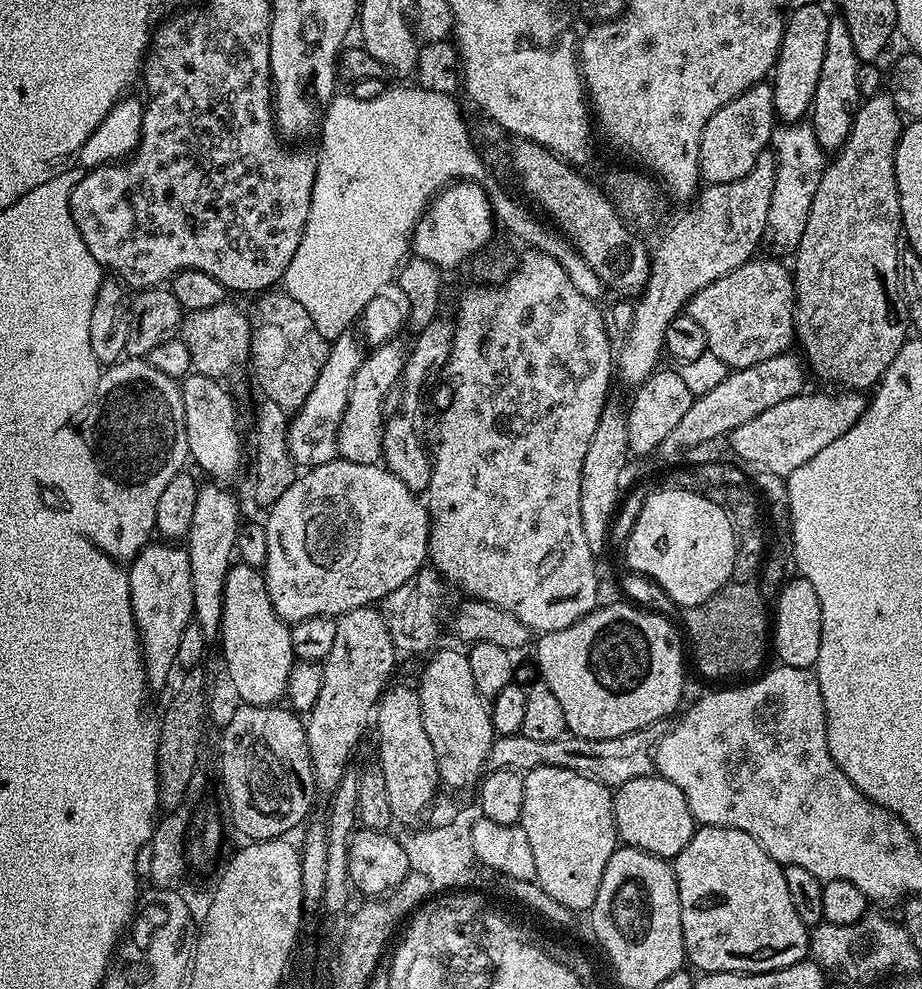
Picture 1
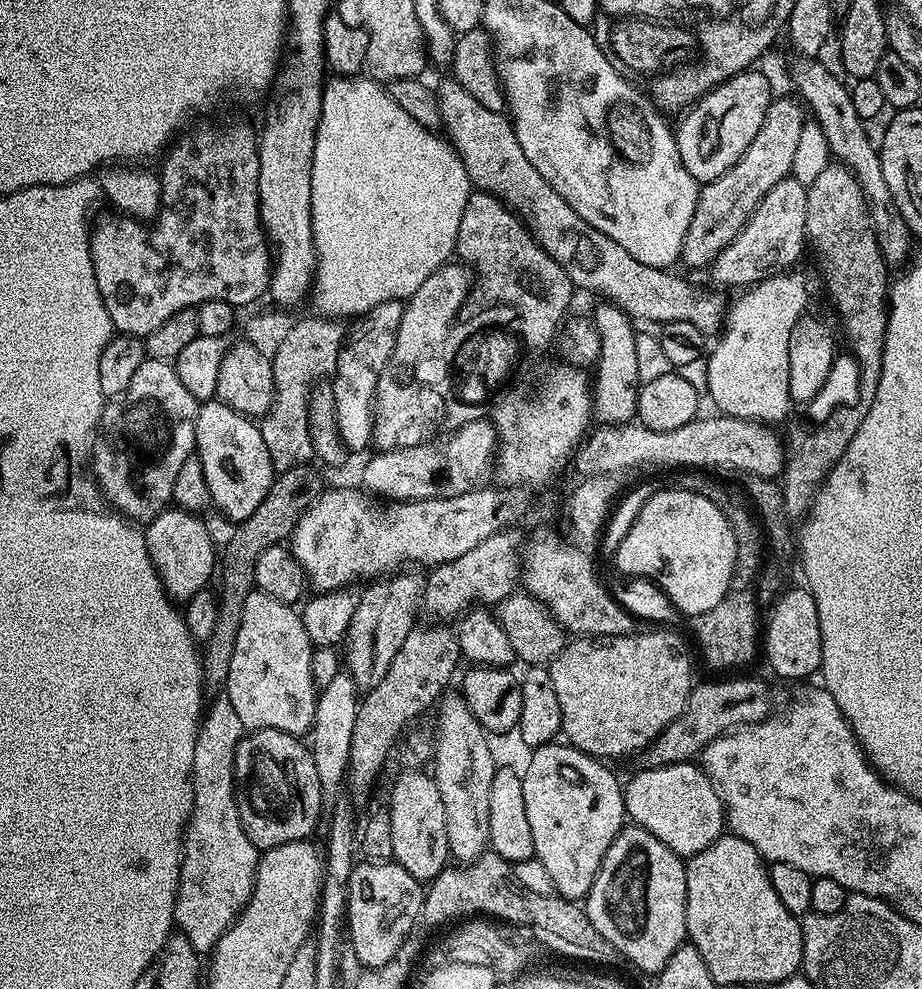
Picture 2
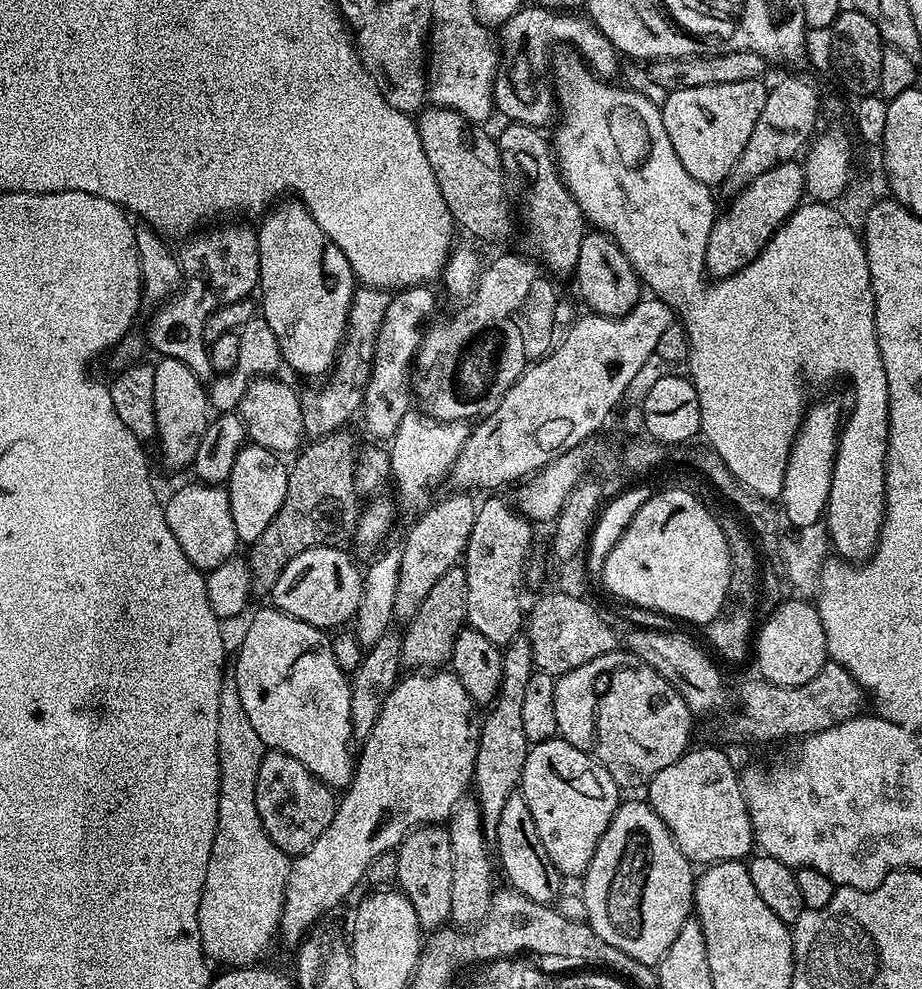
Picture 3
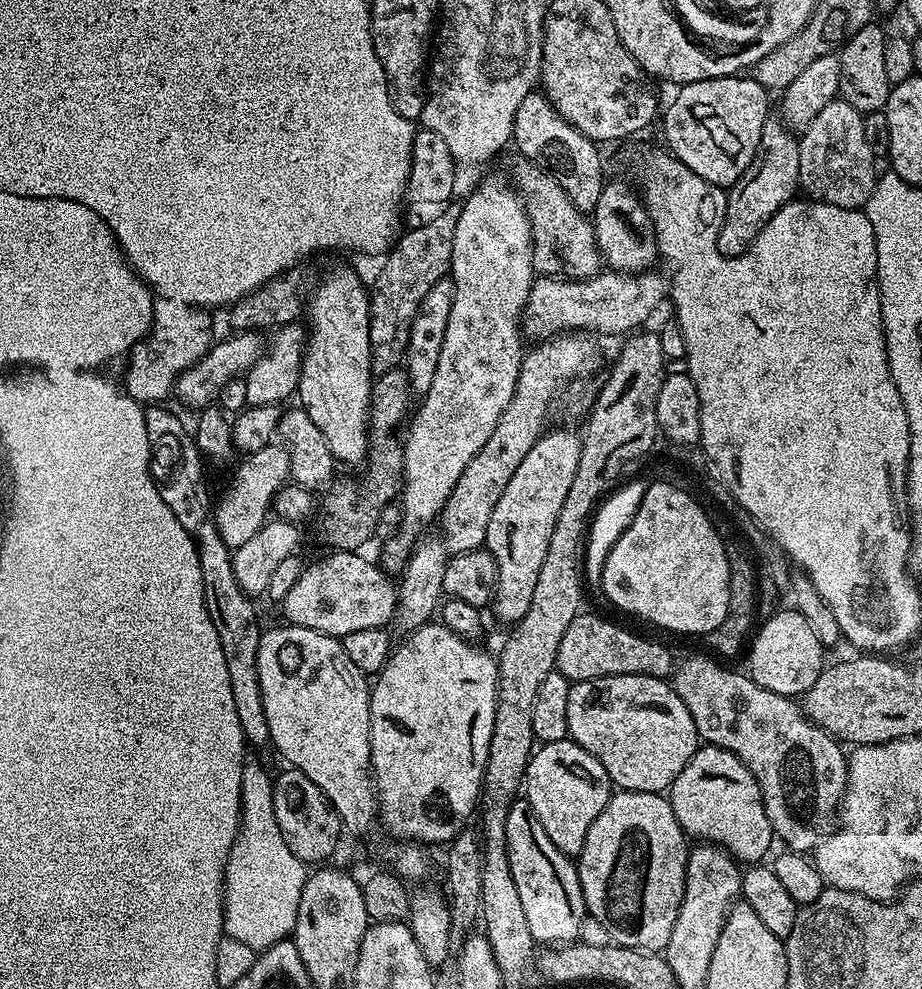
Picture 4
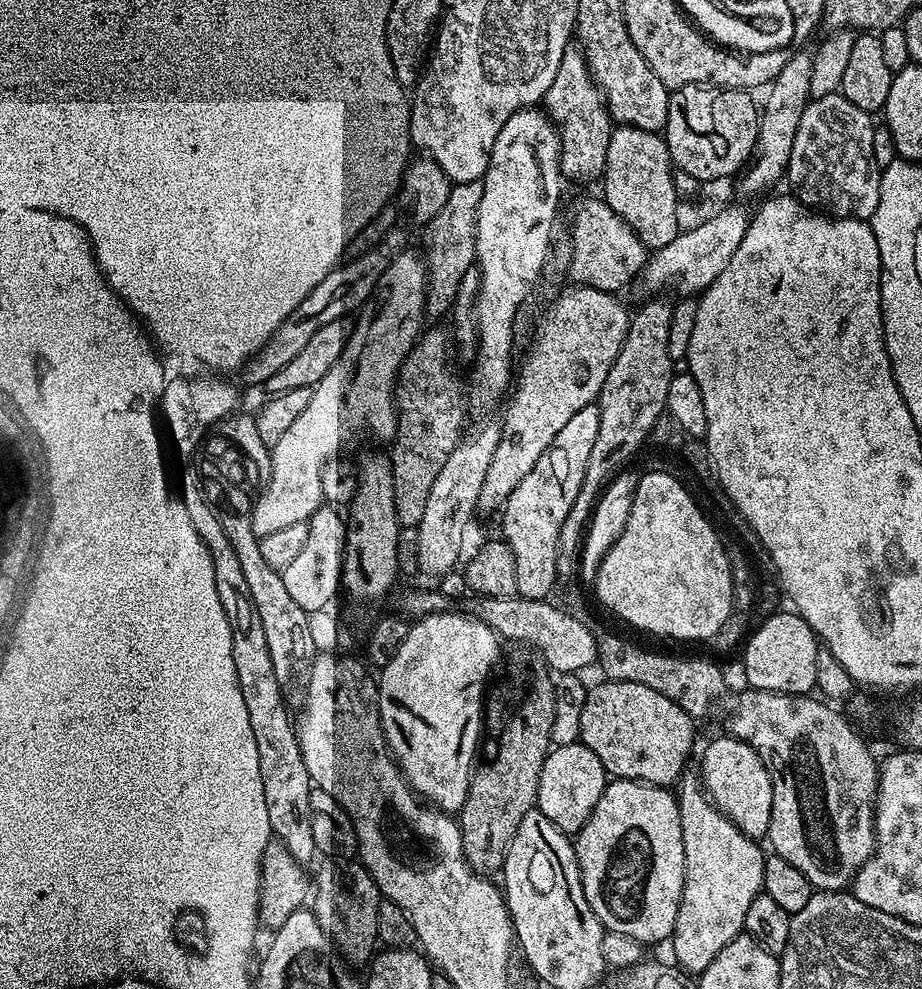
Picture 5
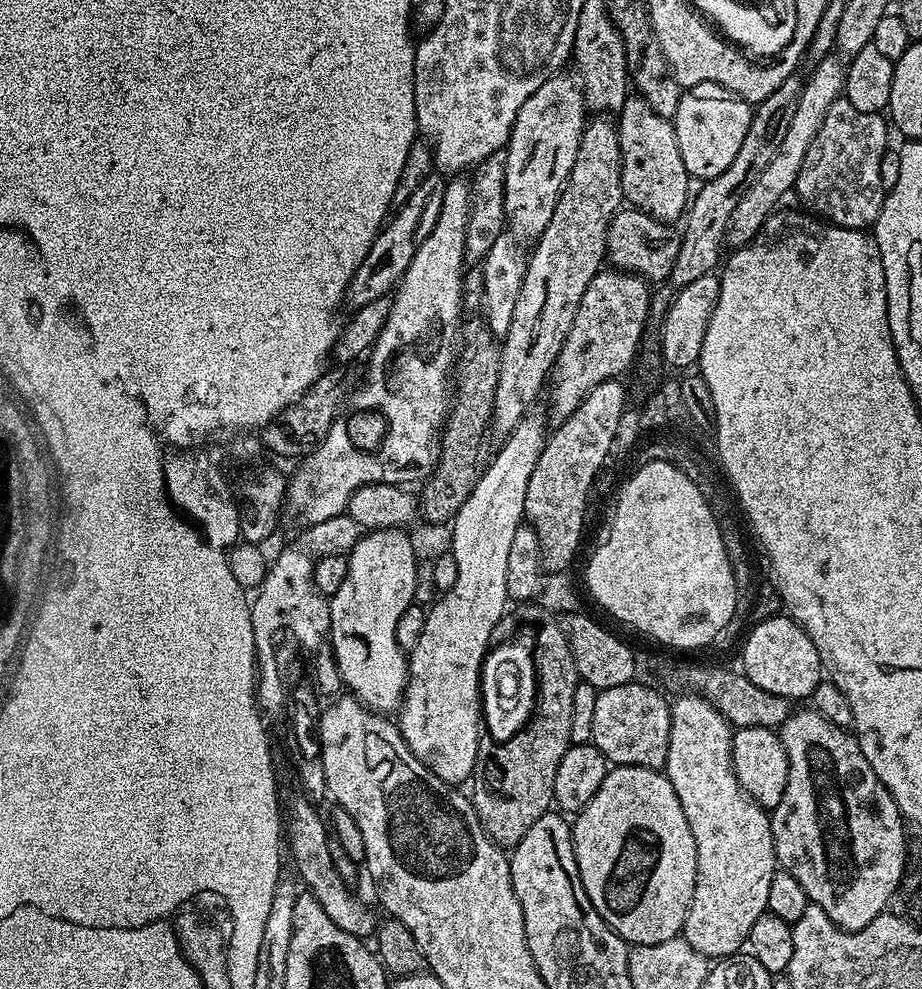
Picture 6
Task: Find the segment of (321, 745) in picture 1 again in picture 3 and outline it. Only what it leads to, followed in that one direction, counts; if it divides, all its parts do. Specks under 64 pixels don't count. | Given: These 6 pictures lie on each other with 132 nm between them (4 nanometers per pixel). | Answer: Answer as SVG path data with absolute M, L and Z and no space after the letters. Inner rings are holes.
M452 494L437 502L420 516L420 521L413 526L408 538L402 542L400 553L402 562L398 570L398 594L394 594L393 617L397 621L407 622L422 606L422 598L430 594L430 586L446 574L446 570L461 563L464 550L468 546L470 530L476 521L477 501L472 501L468 494Z

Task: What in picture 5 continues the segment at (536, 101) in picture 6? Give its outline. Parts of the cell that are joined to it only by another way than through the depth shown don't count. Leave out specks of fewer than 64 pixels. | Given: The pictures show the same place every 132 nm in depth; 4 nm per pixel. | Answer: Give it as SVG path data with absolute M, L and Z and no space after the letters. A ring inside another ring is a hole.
M533 106L530 108L519 108L517 112L514 114L510 114L510 118L506 121L506 126L502 126L502 131L498 133L498 138L494 142L494 150L490 154L490 162L488 163L488 168L484 171L484 185L482 186L482 202L478 202L478 218L476 219L476 264L480 269L481 274L481 282L480 289L477 292L476 298L476 307L475 307L475 315L476 315L476 335L478 337L478 347L474 353L474 359L476 359L476 365L472 368L472 396L470 392L470 400L477 404L478 407L484 408L487 404L492 404L496 399L499 398L500 395L503 394L504 391L507 393L509 391L510 385L514 380L514 368L512 372L512 343L516 340L516 315L520 312L520 307L523 306L524 303L528 300L528 295L532 292L532 287L536 284L536 279L540 276L540 271L544 268L544 263L548 260L548 247L552 244L552 227L556 224L556 211L560 208L560 180L562 181L562 173L560 171L560 133L556 131L556 126L553 124L552 119L549 118L548 113L541 110L539 107Z

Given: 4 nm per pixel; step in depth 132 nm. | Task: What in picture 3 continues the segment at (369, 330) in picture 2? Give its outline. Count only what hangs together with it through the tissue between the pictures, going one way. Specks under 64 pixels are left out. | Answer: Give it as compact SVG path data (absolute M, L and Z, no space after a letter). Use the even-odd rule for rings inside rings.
M417 286L397 291L386 306L386 318L376 339L376 353L372 359L372 373L364 388L362 417L368 432L384 442L398 430L398 422L410 411L410 369L413 367L416 352L424 340L432 315L436 312L436 296L431 287Z

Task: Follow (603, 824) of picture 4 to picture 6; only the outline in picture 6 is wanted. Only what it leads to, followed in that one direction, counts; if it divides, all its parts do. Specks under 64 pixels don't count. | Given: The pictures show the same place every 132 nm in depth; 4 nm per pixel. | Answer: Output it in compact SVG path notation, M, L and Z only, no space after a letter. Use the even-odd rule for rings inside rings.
M625 764L613 767L606 774L602 786L598 786L598 794L594 794L594 798L590 798L590 802L586 802L583 810L575 813L570 827L572 829L572 849L576 855L576 865L578 874L582 878L582 886L586 890L594 910L598 910L598 914L624 941L632 946L657 944L681 935L686 910L690 910L690 902L694 898L696 847L694 846L694 834L690 834L690 822L686 822L686 814L682 814L682 802L678 802L678 794L674 794L674 786L670 786L667 775L663 771L642 766L626 766Z

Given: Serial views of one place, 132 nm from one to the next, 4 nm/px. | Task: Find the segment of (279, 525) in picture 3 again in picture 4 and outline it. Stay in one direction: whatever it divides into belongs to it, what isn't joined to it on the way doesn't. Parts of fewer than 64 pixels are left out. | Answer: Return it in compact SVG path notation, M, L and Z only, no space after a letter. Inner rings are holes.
M403 367L390 370L386 374L376 376L372 382L372 406L370 409L370 465L372 464L372 473L368 476L368 488L364 484L359 484L356 480L337 479L331 485L330 490L323 493L324 501L319 501L318 515L324 519L324 536L333 545L336 550L360 550L368 539L373 539L376 531L376 522L379 518L379 512L390 502L397 499L398 493L402 488L404 479L404 442L401 433L396 431L405 423L409 415L408 396L410 397L410 381L407 371Z

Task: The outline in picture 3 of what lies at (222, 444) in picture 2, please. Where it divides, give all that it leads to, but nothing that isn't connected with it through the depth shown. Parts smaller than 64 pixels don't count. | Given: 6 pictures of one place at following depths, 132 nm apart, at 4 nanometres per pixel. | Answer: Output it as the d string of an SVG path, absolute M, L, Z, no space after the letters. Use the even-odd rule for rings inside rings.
M253 444L243 445L236 455L226 487L235 534L241 543L251 544L256 541L285 501L288 468L280 460L277 453Z

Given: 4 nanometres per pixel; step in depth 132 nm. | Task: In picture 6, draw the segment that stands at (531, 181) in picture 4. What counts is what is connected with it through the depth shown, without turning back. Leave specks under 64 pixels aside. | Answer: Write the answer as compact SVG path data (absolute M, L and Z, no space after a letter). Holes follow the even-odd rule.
M631 206L621 207L608 227L606 260L613 269L632 272L649 282L667 281L674 270L674 258L678 258L680 236L671 223L655 220L650 214ZM612 263L612 264L611 264Z

